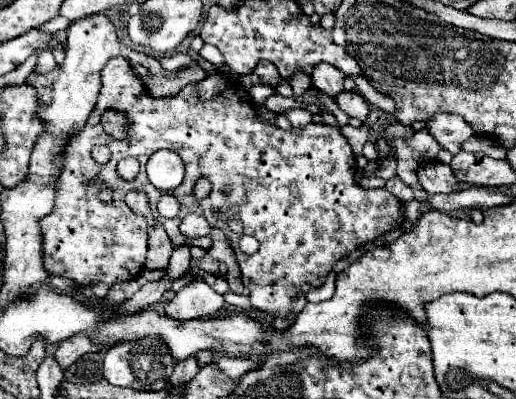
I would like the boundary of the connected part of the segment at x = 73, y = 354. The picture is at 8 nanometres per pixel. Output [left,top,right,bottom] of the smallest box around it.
[54,334,100,368]

